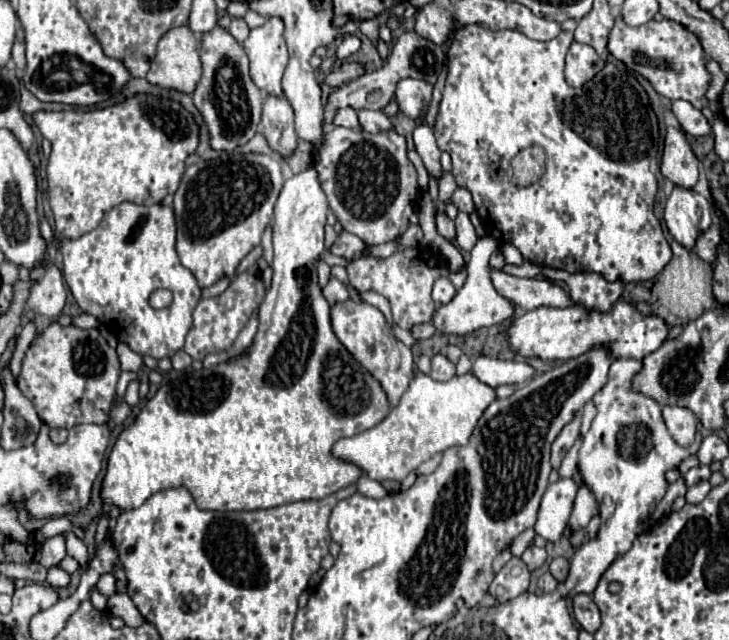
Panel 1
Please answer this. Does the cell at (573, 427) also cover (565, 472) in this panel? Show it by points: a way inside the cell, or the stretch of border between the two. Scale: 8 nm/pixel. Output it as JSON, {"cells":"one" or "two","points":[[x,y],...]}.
{"cells":"two","points":[[558,470],[560,469],[561,463],[563,462],[563,459],[566,457],[568,450],[572,448],[572,446],[577,442],[577,439],[581,435]]}

